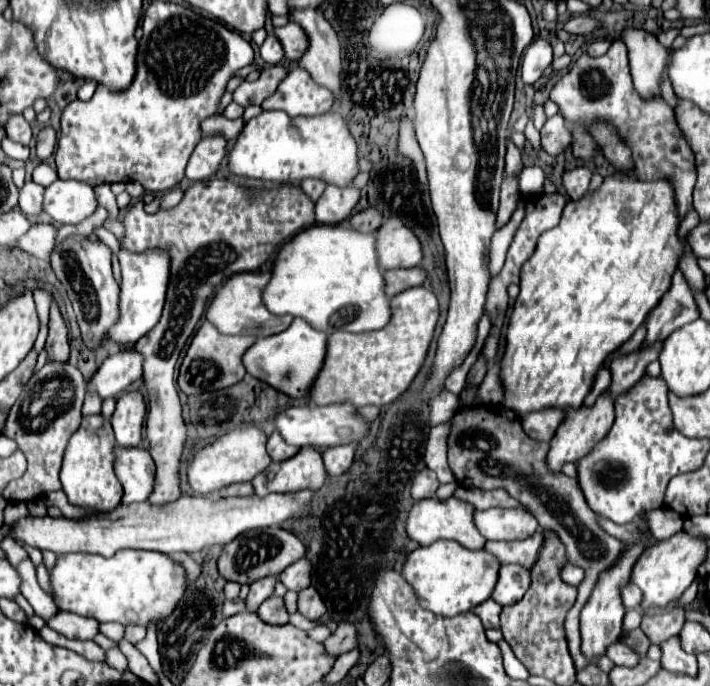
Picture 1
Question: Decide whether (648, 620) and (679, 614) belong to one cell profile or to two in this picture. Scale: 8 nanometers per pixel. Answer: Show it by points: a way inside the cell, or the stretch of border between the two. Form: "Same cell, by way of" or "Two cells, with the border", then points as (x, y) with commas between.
Same cell, by way of (659, 631), (675, 626)

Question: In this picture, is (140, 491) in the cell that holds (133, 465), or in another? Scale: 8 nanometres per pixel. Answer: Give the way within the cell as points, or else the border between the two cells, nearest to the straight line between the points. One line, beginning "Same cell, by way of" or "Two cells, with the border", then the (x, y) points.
Same cell, by way of (142, 478)

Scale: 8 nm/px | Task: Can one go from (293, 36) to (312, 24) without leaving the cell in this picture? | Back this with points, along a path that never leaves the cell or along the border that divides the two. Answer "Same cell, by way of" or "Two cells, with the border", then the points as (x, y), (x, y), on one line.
Two cells, with the border (290, 22), (302, 27), (308, 39), (308, 47), (305, 54), (295, 64)

